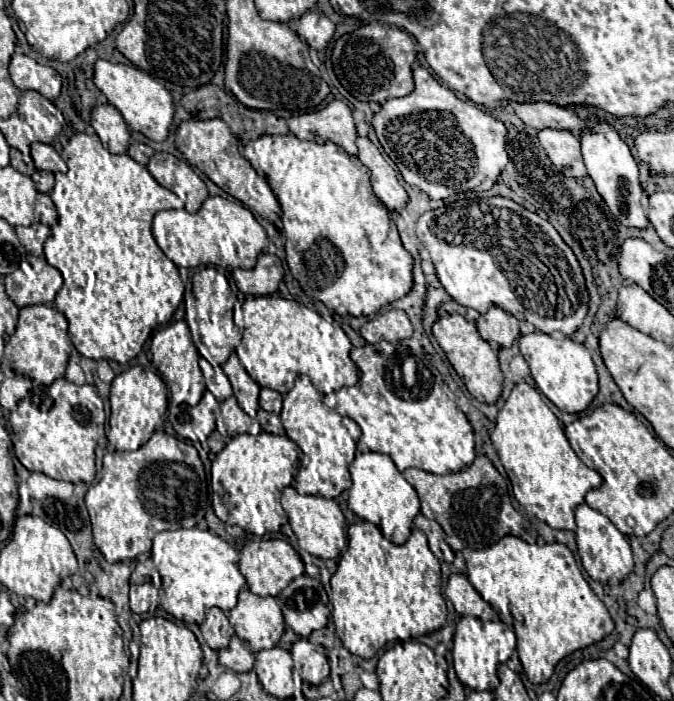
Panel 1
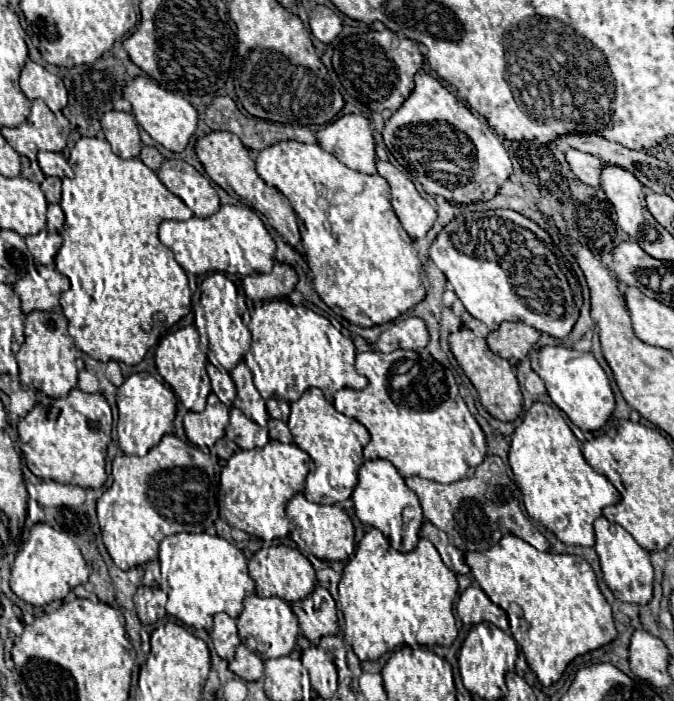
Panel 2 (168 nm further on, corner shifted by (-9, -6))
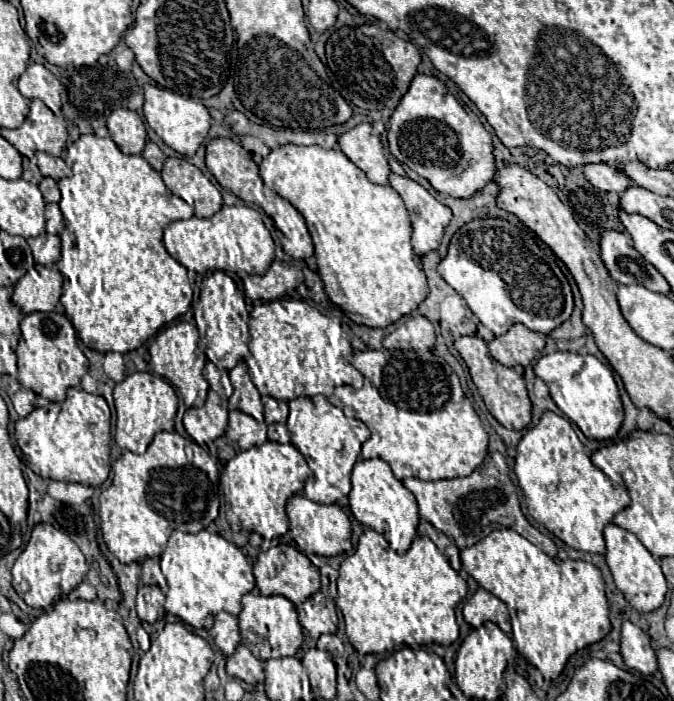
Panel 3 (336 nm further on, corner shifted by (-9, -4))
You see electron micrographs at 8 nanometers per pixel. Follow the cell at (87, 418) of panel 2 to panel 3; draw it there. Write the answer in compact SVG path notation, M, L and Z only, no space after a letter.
M72 387L68 389L68 397L64 403L50 402L44 409L36 408L30 415L22 417L16 423L16 443L22 449L26 463L34 471L38 471L44 479L58 479L100 487L110 473L110 417L110 409L104 397Z

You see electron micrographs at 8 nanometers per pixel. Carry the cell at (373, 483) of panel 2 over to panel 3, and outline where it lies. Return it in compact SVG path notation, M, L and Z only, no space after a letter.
M362 459L354 465L352 471L352 491L348 495L350 499L350 511L352 515L366 527L378 531L386 537L386 541L392 545L396 553L406 553L412 539L416 537L416 527L420 521L418 505L412 493L404 489L404 485L394 477L390 465L382 459Z

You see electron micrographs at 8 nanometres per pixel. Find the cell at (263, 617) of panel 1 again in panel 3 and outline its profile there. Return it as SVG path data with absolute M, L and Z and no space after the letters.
M256 593L244 595L242 611L238 615L238 625L240 625L242 643L260 661L294 655L304 641L304 633L298 623L296 607L292 605L292 601L288 601L282 595L272 595L272 597L264 597L264 595L256 595Z

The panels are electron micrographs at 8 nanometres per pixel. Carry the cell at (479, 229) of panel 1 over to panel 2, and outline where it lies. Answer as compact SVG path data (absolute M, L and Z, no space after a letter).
M512 209L466 211L454 217L428 249L430 259L452 283L466 311L496 329L502 321L522 321L564 339L582 309L582 287L552 237Z

